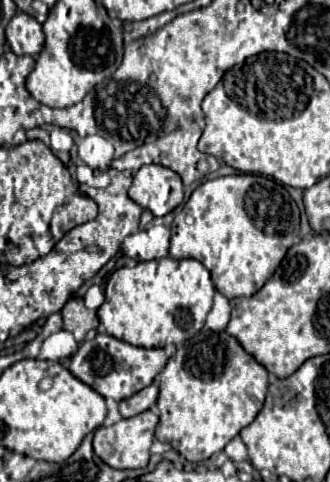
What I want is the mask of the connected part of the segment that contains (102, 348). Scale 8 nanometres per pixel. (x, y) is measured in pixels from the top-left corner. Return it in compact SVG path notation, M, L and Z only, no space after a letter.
M99 333L91 341L83 341L77 349L77 353L71 357L69 371L81 379L83 383L91 385L97 393L103 397L111 397L115 401L123 401L137 391L145 389L147 385L153 383L155 375L161 373L161 369L167 363L167 355L163 349L143 349L129 345L121 339L115 339L107 333Z

